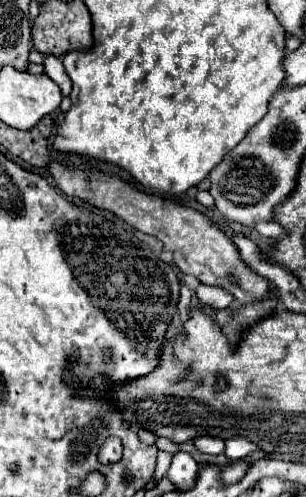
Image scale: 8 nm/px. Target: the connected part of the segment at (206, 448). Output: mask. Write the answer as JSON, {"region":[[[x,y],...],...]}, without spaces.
{"region":[[[211,436],[195,438],[193,444],[195,444],[195,448],[197,448],[201,454],[219,454],[219,452],[223,450],[223,440],[211,438]]]}

